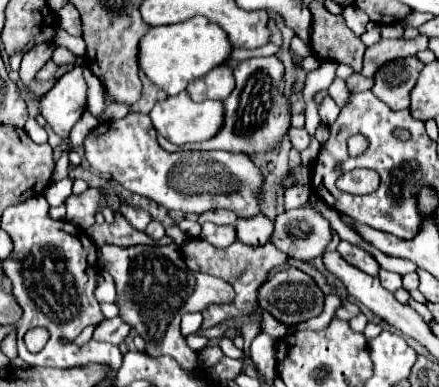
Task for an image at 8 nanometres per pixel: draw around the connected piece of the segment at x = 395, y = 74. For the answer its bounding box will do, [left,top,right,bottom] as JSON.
[371,56,423,110]

